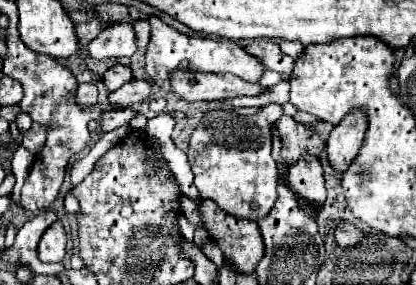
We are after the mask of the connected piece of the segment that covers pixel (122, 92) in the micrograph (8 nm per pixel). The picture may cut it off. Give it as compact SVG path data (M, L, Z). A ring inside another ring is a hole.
M133 78L131 82L127 82L117 92L109 94L109 102L117 104L121 108L137 104L137 102L143 102L145 98L149 98L149 82L147 80L137 80L137 78Z

